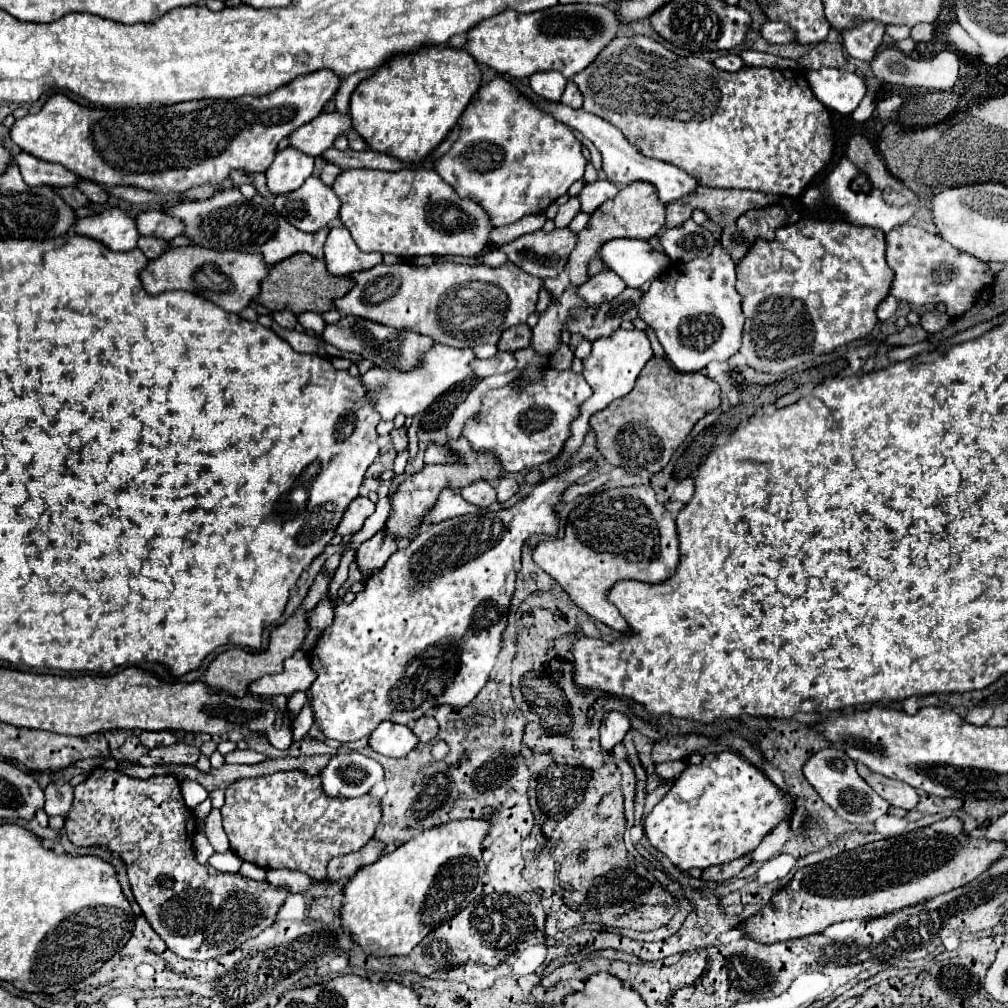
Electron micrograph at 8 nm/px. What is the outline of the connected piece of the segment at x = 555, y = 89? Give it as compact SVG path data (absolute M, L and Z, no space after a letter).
M537 72L535 76L531 76L531 88L535 94L543 96L545 100L561 100L563 90L565 90L567 80L563 76L559 76L559 72Z

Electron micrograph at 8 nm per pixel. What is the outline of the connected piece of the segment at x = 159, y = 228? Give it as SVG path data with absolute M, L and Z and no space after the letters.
M149 210L137 218L137 228L143 236L159 236L165 240L173 240L175 236L183 234L185 222L159 210Z

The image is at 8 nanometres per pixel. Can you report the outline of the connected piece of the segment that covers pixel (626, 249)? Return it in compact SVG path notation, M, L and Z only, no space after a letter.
M617 238L603 244L599 256L631 288L641 288L645 282L655 280L671 264L671 258L655 250L647 240L631 238Z

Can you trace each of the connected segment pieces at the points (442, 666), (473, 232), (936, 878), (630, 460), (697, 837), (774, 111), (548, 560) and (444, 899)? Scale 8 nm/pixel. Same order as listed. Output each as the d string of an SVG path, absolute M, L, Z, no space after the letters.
M595 460L573 464L537 484L533 492L513 508L465 514L423 528L407 548L397 550L381 572L365 582L365 590L357 594L353 604L341 602L335 608L333 624L323 630L317 646L309 654L317 670L317 680L309 688L313 718L319 722L323 734L339 742L353 742L369 736L383 720L411 726L411 722L423 716L419 714L421 706L471 704L483 684L489 682L489 674L501 652L515 580L521 570L523 544L533 534L557 536L557 504L563 492L595 468Z
M345 170L333 184L335 194L341 198L339 218L349 232L353 232L355 244L363 252L395 254L401 258L413 258L421 254L431 256L475 256L479 254L495 230L491 216L473 200L459 198L453 188L435 170Z
M949 816L903 836L841 852L823 864L799 868L793 880L757 916L745 920L743 926L751 938L773 944L823 932L827 926L843 920L883 916L923 898L935 898L965 886L999 862L1003 850L1007 850L1005 842L971 838L963 830L963 822L957 816Z
M653 356L639 374L635 388L625 398L609 404L603 412L597 412L591 418L591 428L597 434L597 448L609 464L629 474L641 476L641 466L645 466L649 474L659 474L693 426L717 410L719 404L719 386L711 378L701 372L681 374L671 368L667 360Z
M725 750L717 754L705 754L701 764L689 766L675 780L667 796L645 818L645 834L649 842L665 856L669 856L669 860L679 870L705 870L709 866L725 864L753 852L763 840L763 836L771 832L781 818L785 818L785 800L779 788L767 776L763 776L751 762L747 762L735 752Z
M617 36L599 56L597 60L587 66L579 76L573 78L577 88L581 90L585 104L583 110L607 120L615 128L623 132L629 144L633 144L643 156L649 156L653 160L669 162L679 168L683 168L687 174L695 176L699 184L709 186L709 188L735 188L735 190L753 190L753 192L763 192L763 194L779 194L787 198L799 198L811 180L831 162L833 156L833 134L831 134L831 114L829 110L815 98L811 92L811 86L805 78L803 72L793 70L793 68L753 68L745 66L739 72L725 72L715 68L711 62L697 58L697 56L677 56L671 50L667 50L661 42L647 38L647 36Z
M633 486L633 488L611 488L597 492L585 498L571 514L565 526L563 540L547 540L539 542L533 550L535 564L547 572L553 580L561 584L561 588L569 594L569 598L591 618L597 622L621 632L629 634L631 628L627 620L619 614L619 610L609 604L607 592L619 580L639 580L647 584L661 584L675 574L679 566L679 540L677 540L677 524L675 518L665 510L665 506L655 498L655 492L649 486Z
M459 820L447 822L429 830L423 830L419 836L411 838L407 844L397 846L391 854L383 854L371 866L361 868L345 884L345 900L341 908L341 924L351 932L353 940L371 956L397 956L409 954L429 932L437 926L451 920L467 902L473 902L483 892L485 862L481 858L483 838L489 834L491 822L487 820Z

